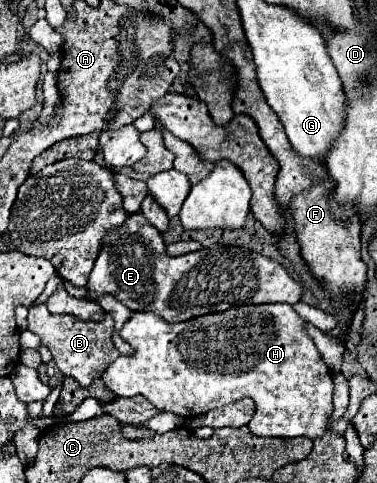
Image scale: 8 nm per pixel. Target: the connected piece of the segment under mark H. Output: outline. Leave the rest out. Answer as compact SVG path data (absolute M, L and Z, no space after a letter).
M273 303L273 305L239 305L239 307L231 307L223 313L211 313L211 315L201 315L189 321L181 321L181 323L167 323L161 317L153 315L153 313L133 313L131 321L127 321L123 325L121 337L133 347L133 357L127 355L119 355L101 375L103 383L107 385L107 389L111 389L117 397L135 397L135 395L143 395L151 405L155 405L155 409L159 413L175 413L179 417L197 417L199 413L205 413L209 409L215 407L223 407L229 403L235 403L243 397L251 397L255 401L255 415L249 423L249 431L257 437L309 437L311 441L323 437L325 433L331 435L345 435L345 431L349 429L351 421L345 421L343 417L333 419L333 381L331 381L331 371L329 367L323 363L323 359L317 353L315 343L311 341L311 337L305 333L303 329L305 319L301 319L291 305L287 303Z

